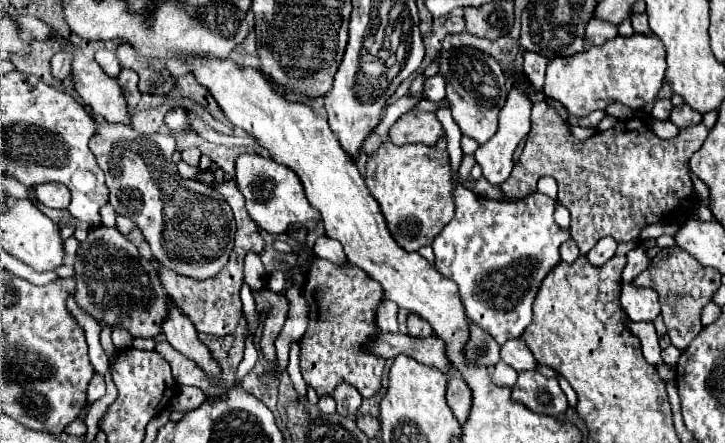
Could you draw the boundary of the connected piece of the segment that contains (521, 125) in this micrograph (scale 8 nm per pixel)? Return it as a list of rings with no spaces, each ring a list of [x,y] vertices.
[[[512,87],[510,93],[508,93],[508,99],[506,99],[506,105],[500,111],[500,125],[498,125],[496,135],[490,141],[486,141],[484,145],[480,145],[478,151],[474,153],[476,163],[482,167],[484,177],[490,183],[500,185],[500,183],[504,183],[510,177],[510,171],[514,167],[514,161],[512,161],[514,149],[530,133],[530,109],[532,109],[530,99],[522,91],[518,91],[516,87]]]

